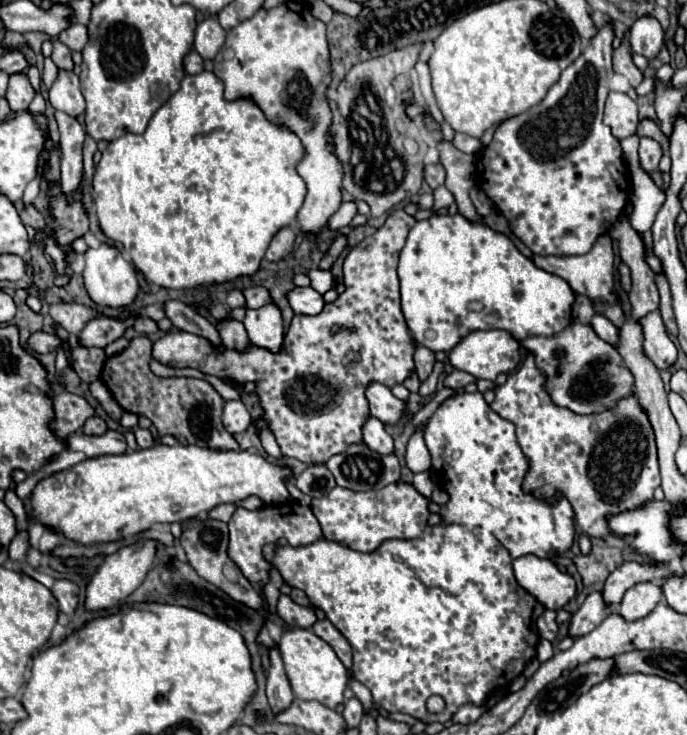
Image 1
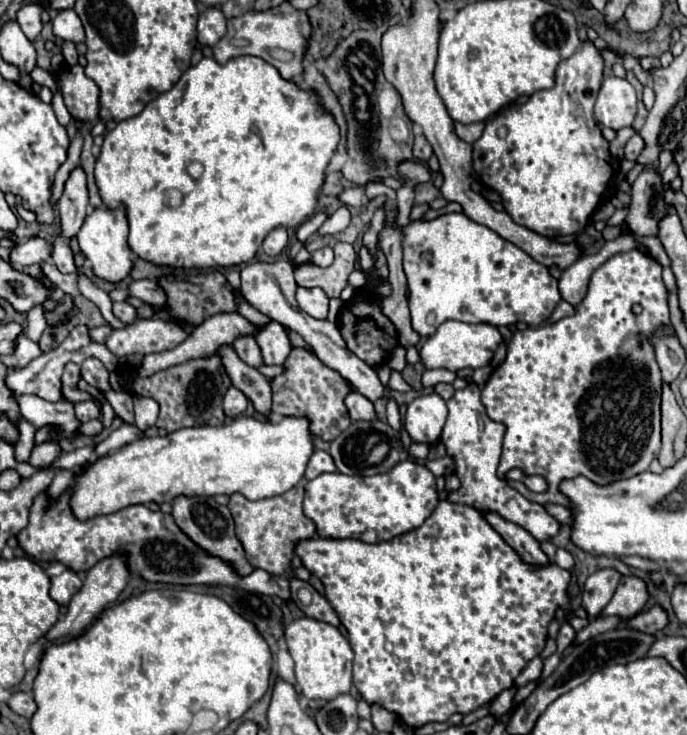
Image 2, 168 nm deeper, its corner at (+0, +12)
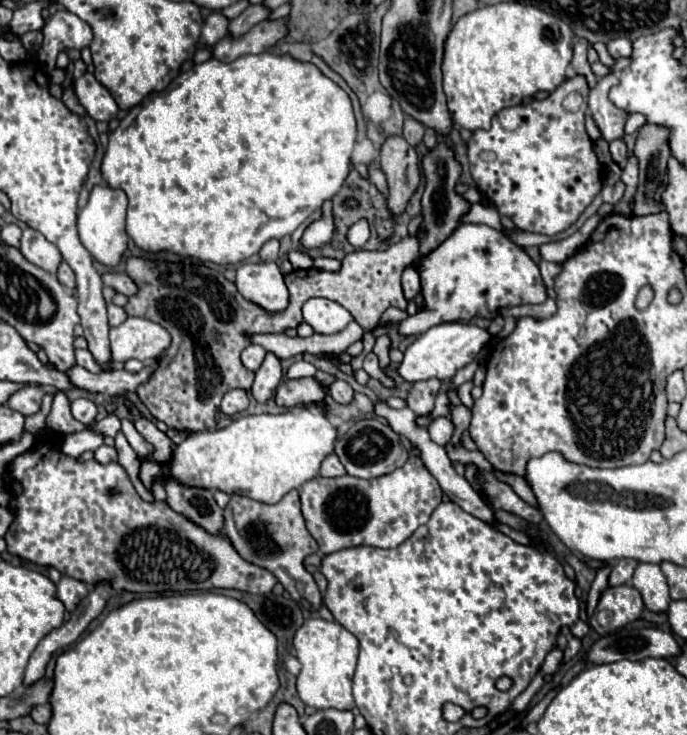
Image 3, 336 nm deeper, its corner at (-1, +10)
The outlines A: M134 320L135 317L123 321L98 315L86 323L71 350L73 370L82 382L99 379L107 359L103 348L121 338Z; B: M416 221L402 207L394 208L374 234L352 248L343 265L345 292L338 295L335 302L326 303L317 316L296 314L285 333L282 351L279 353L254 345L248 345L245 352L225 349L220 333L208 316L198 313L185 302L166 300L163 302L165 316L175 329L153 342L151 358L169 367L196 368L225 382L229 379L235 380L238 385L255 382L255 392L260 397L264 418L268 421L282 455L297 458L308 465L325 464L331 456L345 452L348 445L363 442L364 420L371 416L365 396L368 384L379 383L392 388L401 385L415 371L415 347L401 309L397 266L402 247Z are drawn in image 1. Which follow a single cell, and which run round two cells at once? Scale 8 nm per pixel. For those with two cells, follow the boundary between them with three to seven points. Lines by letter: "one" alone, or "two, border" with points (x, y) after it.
A: two, border (78, 339), (86, 347), (102, 348)
B: two, border (174, 330), (183, 329), (201, 335), (217, 351), (225, 349)

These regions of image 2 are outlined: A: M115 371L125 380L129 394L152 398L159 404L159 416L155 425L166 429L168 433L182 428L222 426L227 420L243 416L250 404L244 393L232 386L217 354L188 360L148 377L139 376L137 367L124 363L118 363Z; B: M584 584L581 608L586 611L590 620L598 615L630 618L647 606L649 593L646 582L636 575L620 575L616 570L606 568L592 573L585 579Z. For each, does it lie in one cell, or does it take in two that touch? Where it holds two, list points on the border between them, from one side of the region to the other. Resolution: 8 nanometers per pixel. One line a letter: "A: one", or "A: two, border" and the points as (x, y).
A: two, border (231, 385), (222, 396), (222, 411), (226, 420)
B: two, border (621, 575), (610, 599), (600, 612), (601, 614)

